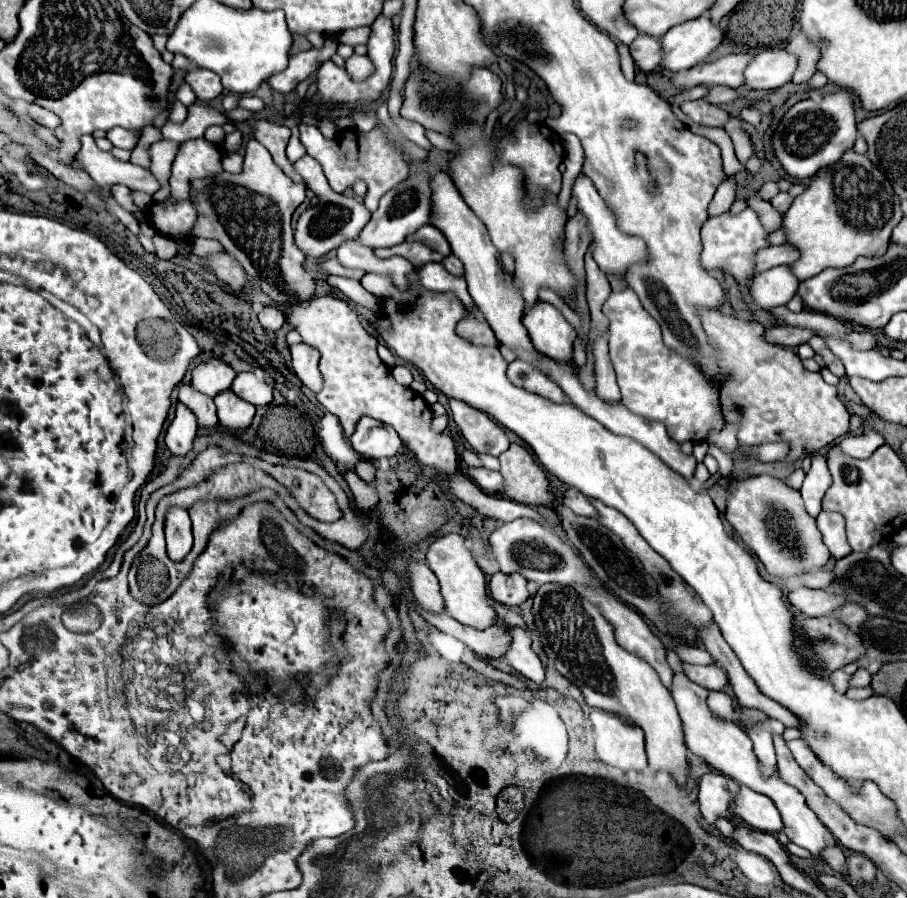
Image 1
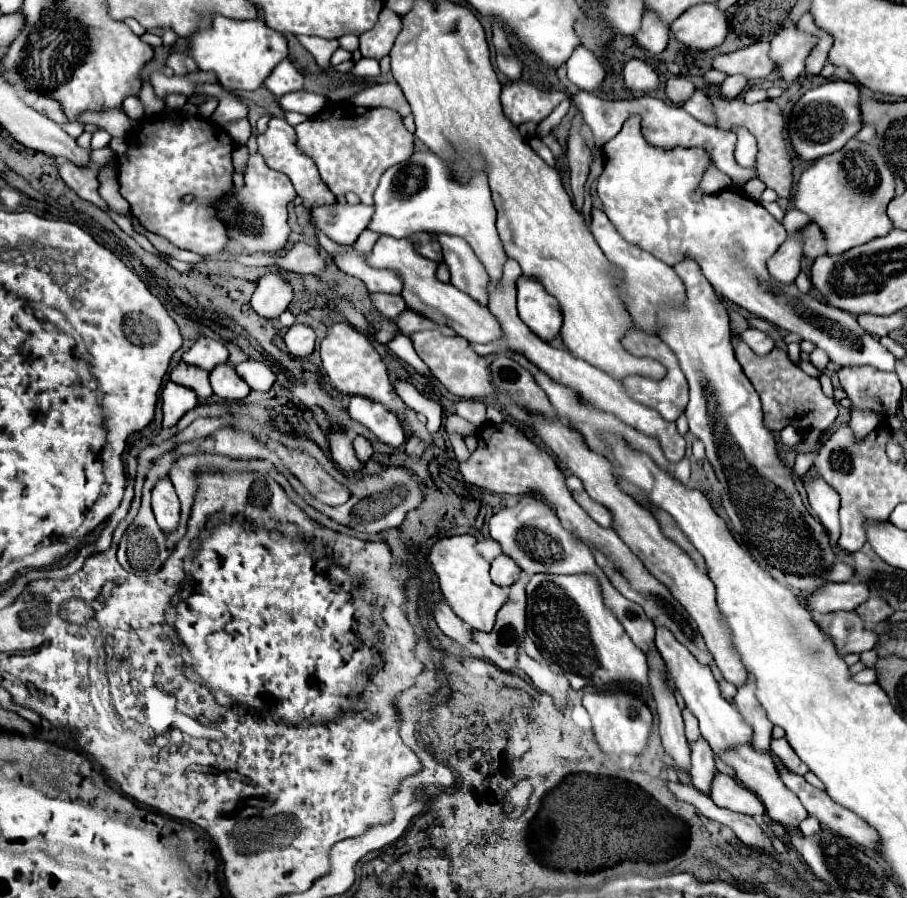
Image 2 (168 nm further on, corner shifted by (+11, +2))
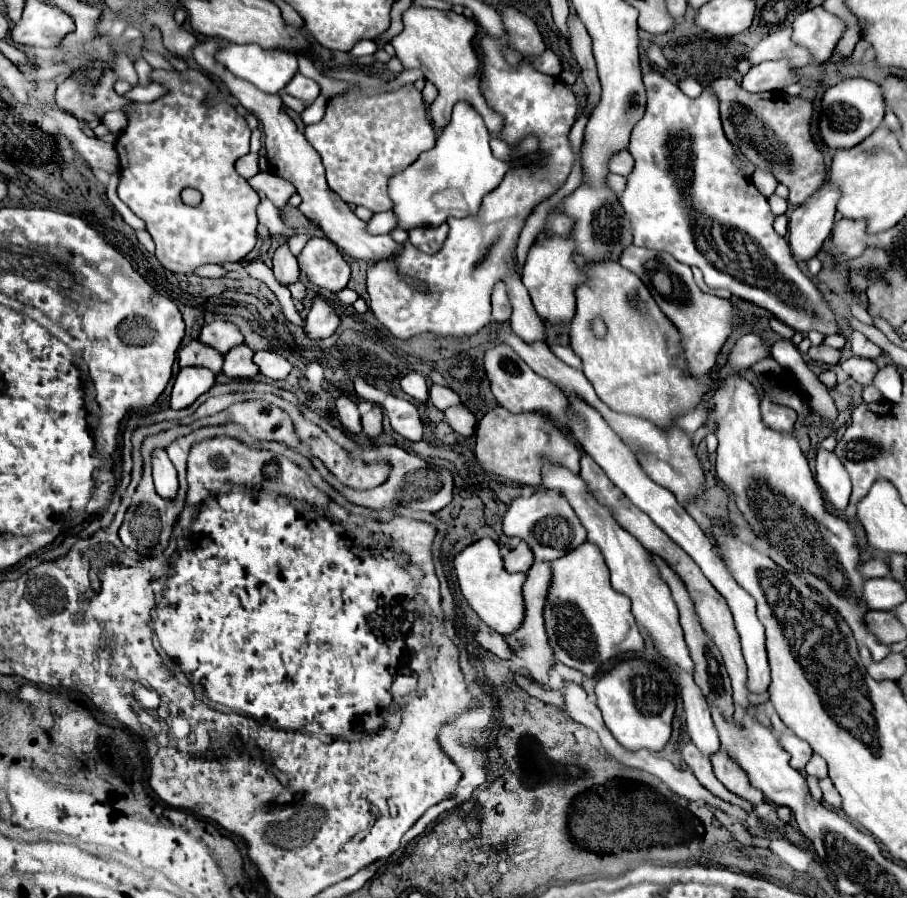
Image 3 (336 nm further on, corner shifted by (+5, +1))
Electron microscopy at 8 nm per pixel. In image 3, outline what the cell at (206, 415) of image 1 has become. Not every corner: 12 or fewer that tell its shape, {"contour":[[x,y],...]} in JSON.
{"contour":[[197,339],[179,351],[179,367],[221,373],[221,353]]}

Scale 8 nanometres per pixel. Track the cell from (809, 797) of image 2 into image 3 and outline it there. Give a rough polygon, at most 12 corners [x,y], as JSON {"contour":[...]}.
{"contour":[[829,777],[819,779],[823,803],[841,811],[841,797]]}

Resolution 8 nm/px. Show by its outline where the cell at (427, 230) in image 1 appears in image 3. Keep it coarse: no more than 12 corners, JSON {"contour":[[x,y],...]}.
{"contour":[[499,281],[491,293],[493,319],[509,319],[509,301],[505,285]]}

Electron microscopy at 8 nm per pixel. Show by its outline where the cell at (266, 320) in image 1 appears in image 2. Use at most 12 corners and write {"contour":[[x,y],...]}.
{"contour":[[279,272],[259,278],[251,298],[263,318],[279,318],[293,288]]}

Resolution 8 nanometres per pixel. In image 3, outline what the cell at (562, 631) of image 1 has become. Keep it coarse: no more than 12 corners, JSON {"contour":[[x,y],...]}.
{"contour":[[591,543],[551,563],[555,659],[587,677],[643,651]]}

